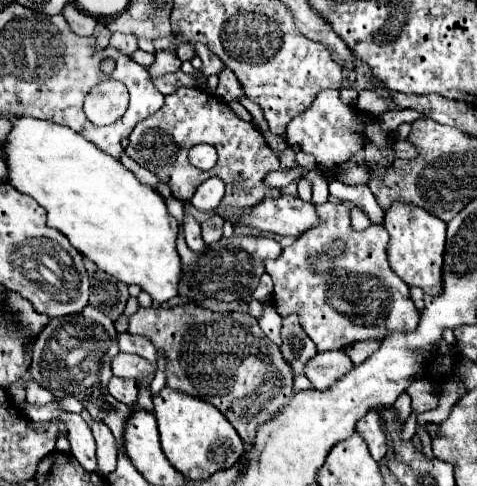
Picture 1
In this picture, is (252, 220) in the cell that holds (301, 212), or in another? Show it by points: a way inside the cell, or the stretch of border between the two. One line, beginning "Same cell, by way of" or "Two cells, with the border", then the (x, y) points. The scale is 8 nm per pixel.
Same cell, by way of (276, 224)

